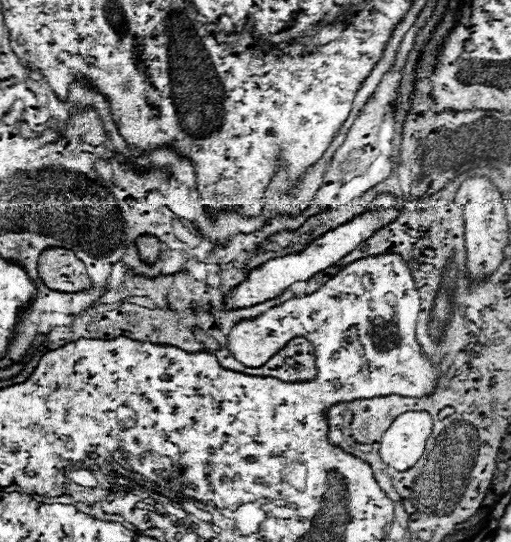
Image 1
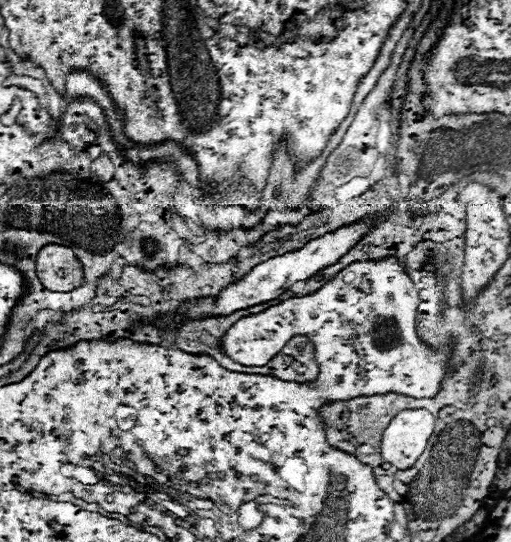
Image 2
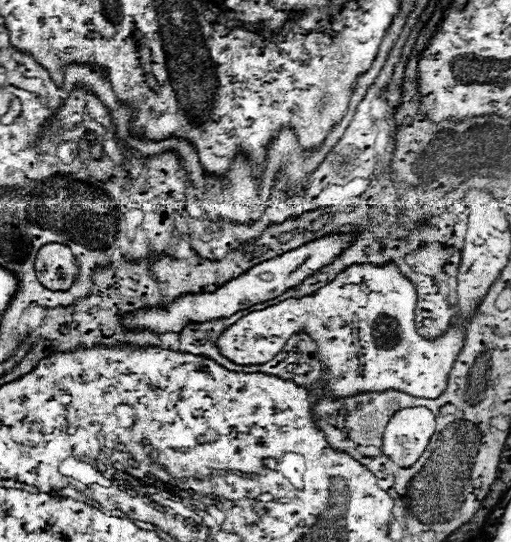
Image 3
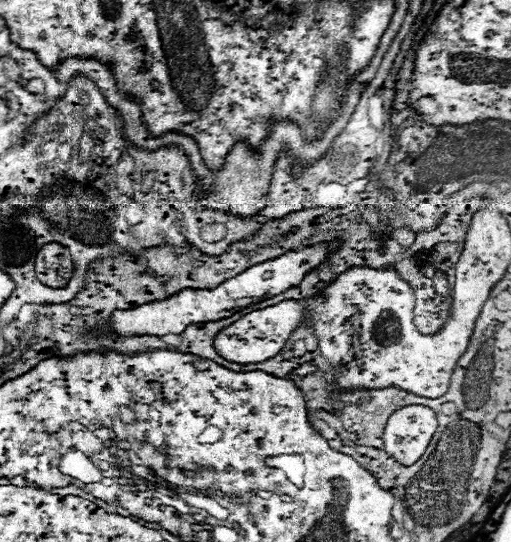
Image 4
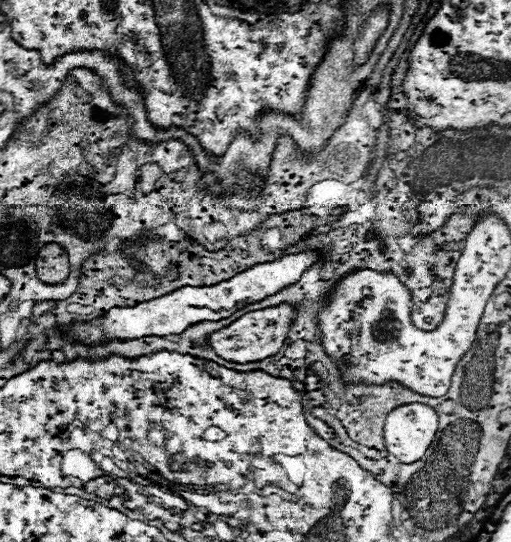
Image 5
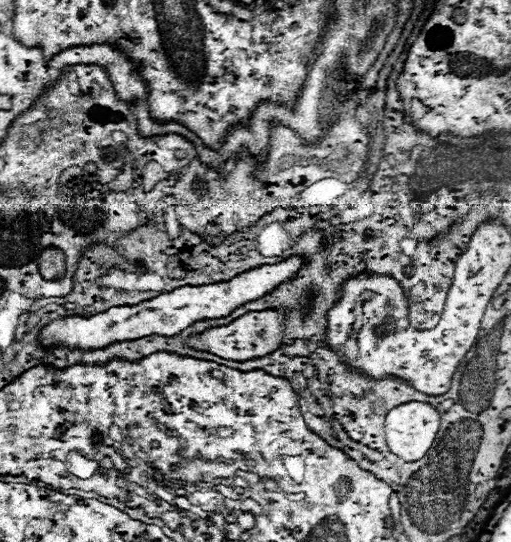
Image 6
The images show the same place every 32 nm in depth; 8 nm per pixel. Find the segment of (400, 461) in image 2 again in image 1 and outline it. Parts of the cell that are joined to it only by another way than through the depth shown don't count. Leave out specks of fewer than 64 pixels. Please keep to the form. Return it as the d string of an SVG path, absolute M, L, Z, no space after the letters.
M424 410L404 412L396 416L390 428L382 434L382 462L400 472L412 468L426 448L426 440L432 434L432 426L432 416Z

